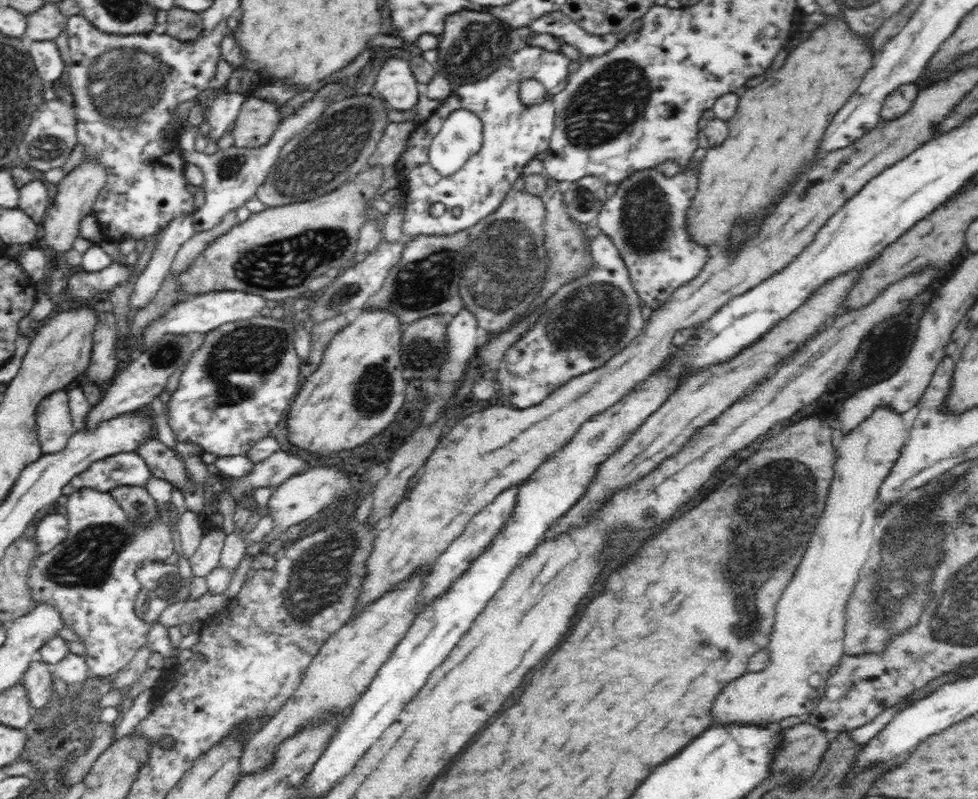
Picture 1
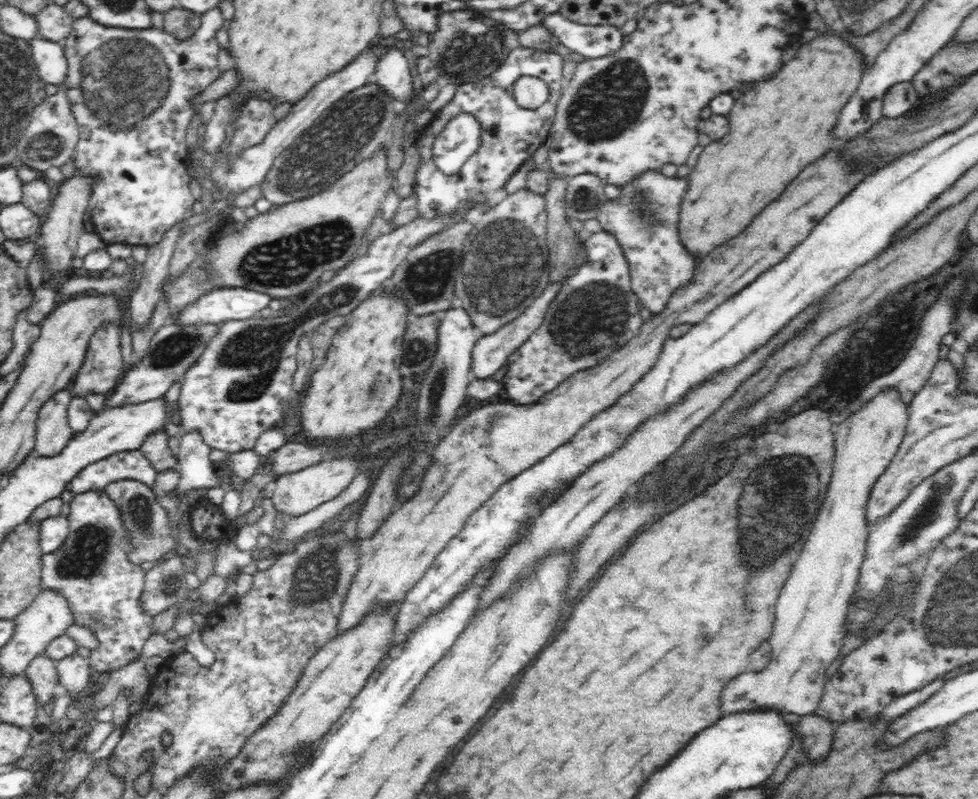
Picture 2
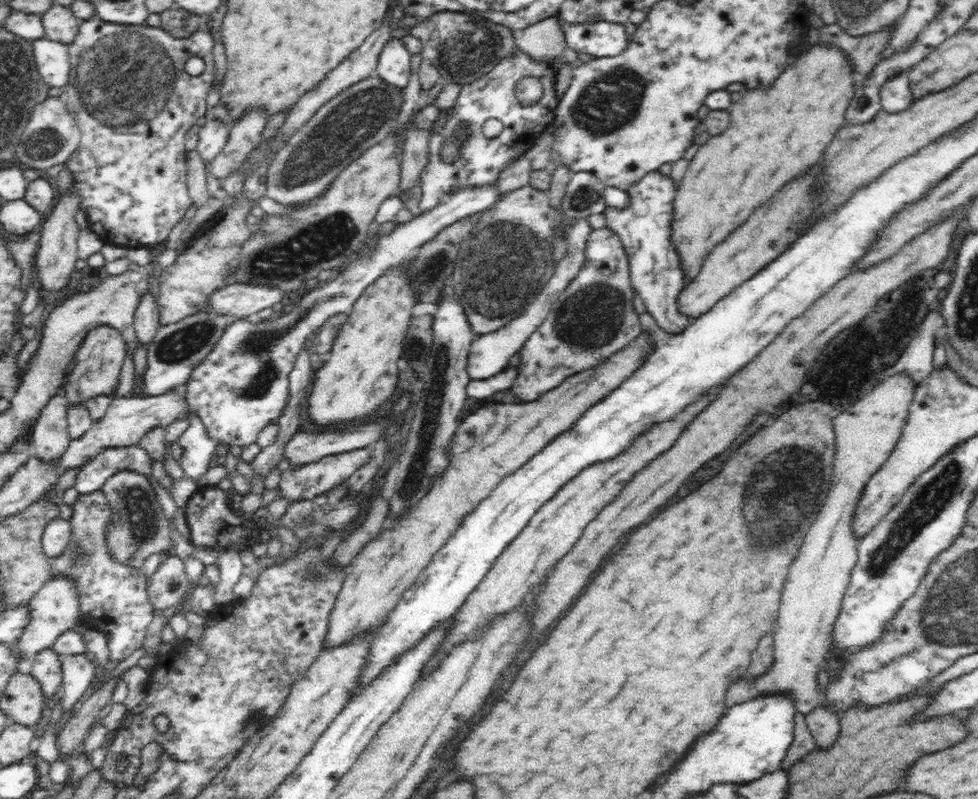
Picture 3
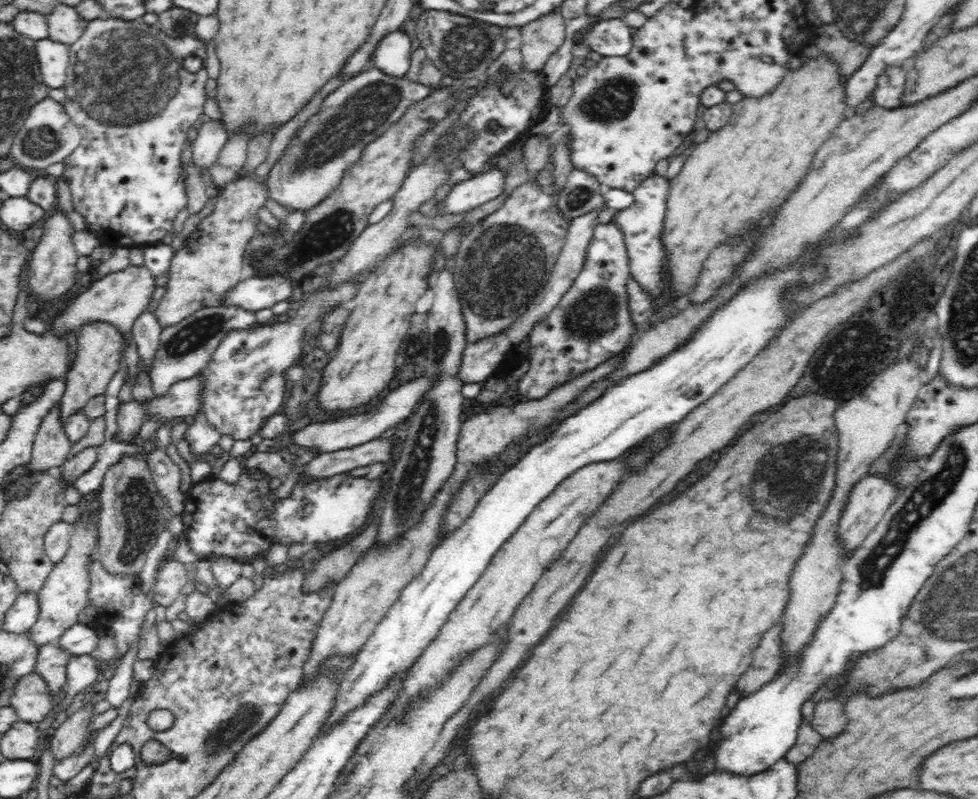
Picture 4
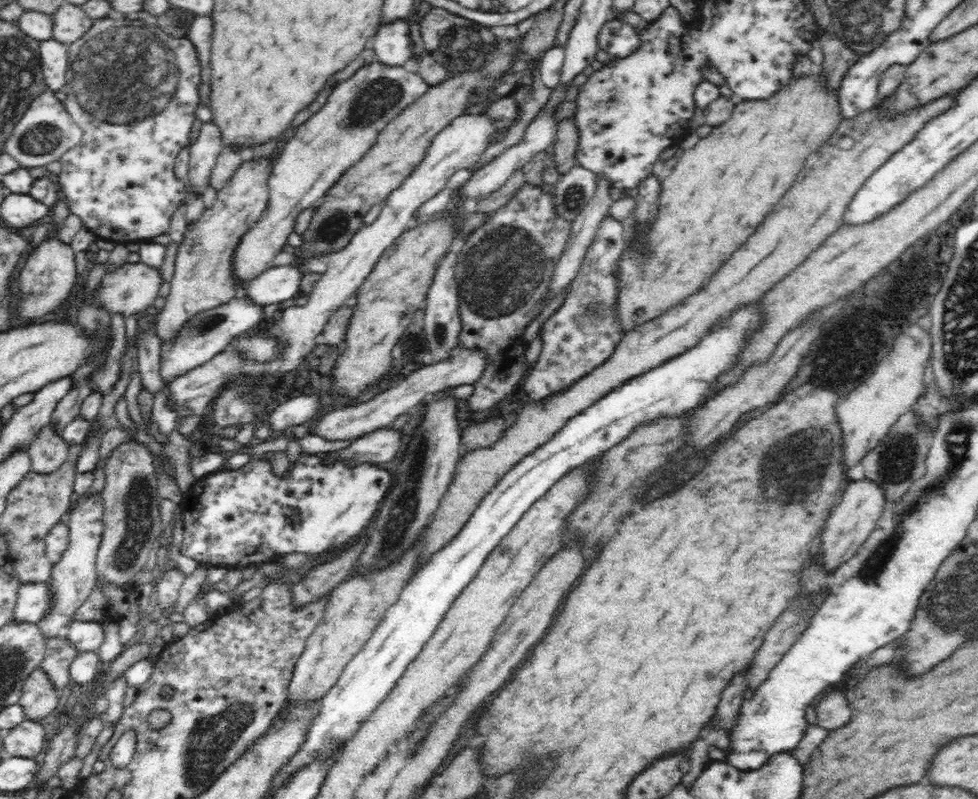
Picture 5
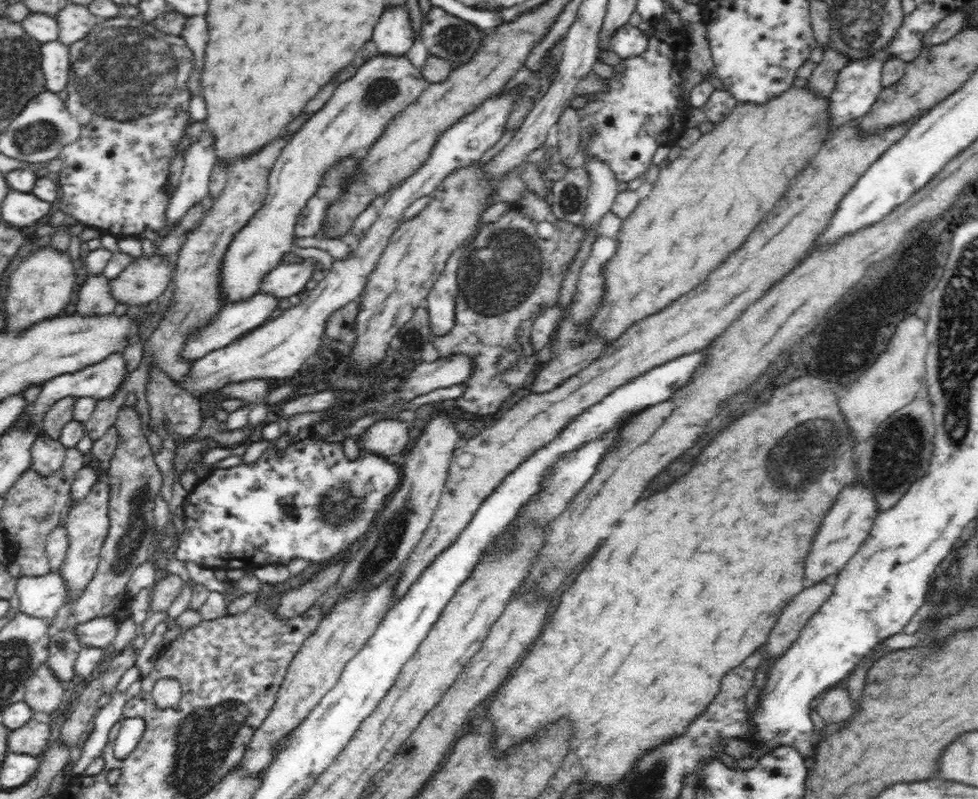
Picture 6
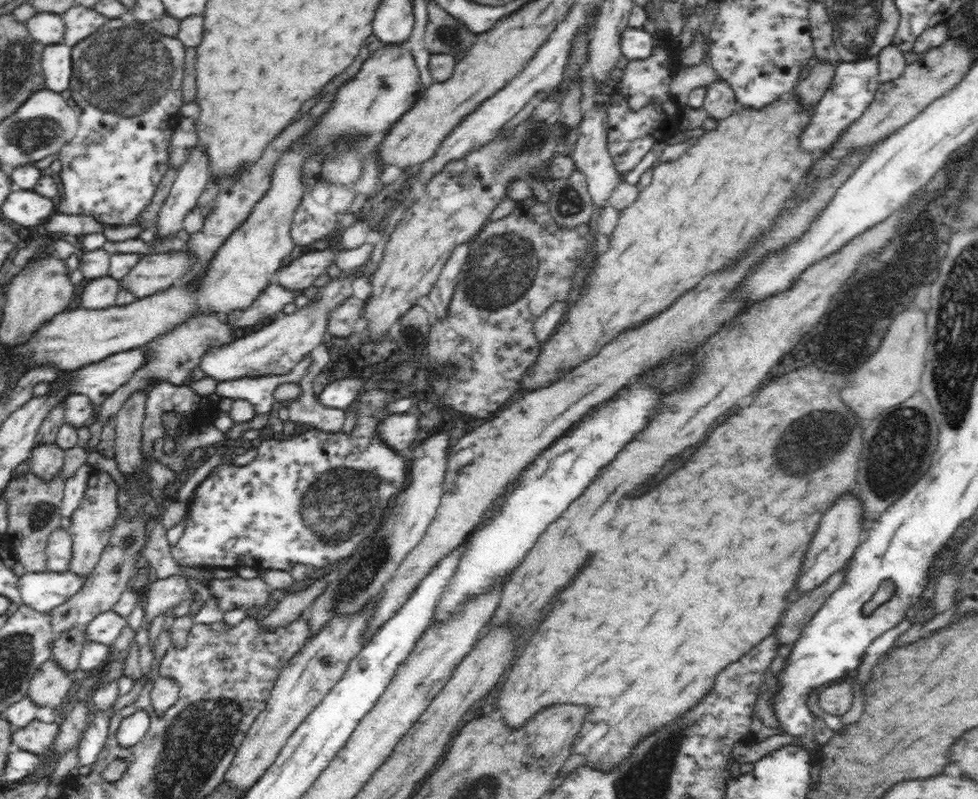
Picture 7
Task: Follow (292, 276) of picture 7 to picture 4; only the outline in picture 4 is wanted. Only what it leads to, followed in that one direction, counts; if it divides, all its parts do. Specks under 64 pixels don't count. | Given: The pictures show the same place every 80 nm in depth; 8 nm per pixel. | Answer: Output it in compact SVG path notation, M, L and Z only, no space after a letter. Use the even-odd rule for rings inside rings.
M246 275L222 296L220 304L255 313L284 302L292 294L293 284L282 275L252 277Z

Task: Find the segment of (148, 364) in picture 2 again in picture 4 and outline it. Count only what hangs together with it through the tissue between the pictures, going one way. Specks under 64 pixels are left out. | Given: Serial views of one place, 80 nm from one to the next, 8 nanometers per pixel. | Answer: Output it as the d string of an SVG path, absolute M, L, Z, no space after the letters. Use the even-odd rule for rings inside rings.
M220 304L201 308L176 324L164 326L149 371L151 389L155 396L166 394L175 382L198 375L198 372L212 360L212 354L228 332L234 328L250 328L255 324L255 313Z

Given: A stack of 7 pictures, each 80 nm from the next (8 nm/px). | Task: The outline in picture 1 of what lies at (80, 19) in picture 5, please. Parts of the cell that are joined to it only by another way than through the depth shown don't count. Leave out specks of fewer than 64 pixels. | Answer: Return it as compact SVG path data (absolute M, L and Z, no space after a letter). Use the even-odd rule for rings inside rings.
M46 2L45 6L27 15L26 30L21 38L29 42L54 41L66 28L67 17L55 7L54 3Z

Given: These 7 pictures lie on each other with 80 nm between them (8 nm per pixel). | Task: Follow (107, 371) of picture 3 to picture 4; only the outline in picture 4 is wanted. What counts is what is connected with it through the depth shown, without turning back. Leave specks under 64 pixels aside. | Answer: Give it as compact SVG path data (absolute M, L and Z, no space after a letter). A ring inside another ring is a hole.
M96 321L84 325L77 334L78 352L76 362L64 376L64 394L60 403L62 423L66 423L70 416L83 410L94 396L104 395L106 387L112 377L120 368L121 359L124 358L124 339L114 325Z

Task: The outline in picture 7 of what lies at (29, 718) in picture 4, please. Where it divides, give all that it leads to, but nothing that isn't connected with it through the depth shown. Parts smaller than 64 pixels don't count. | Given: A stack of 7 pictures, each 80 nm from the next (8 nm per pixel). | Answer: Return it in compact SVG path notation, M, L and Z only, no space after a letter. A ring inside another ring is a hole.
M48 659L34 671L28 684L27 697L38 708L48 706L56 710L67 700L72 682L72 676L58 668L54 659Z

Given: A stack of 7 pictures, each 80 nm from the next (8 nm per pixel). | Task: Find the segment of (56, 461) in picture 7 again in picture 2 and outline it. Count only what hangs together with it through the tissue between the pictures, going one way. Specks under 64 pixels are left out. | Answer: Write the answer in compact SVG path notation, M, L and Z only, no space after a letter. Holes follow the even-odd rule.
M62 389L49 399L39 411L34 456L56 456L66 448L73 431L68 421L71 392Z

